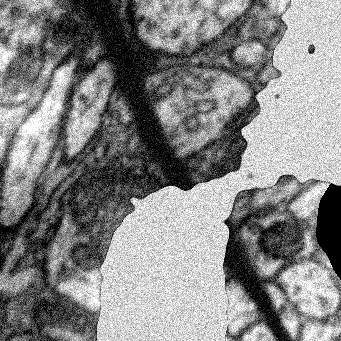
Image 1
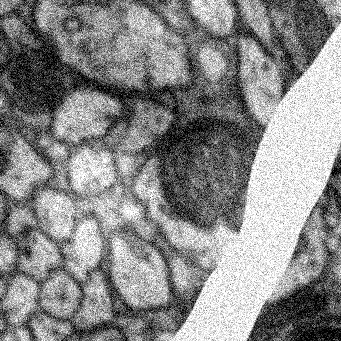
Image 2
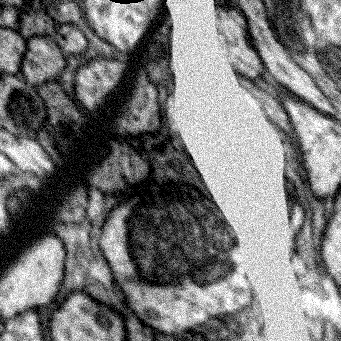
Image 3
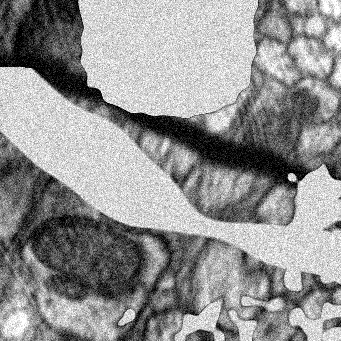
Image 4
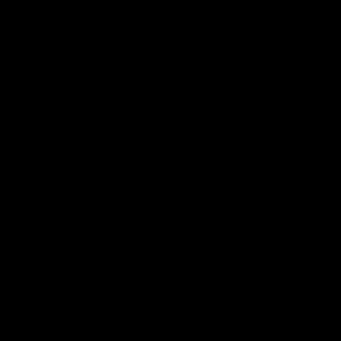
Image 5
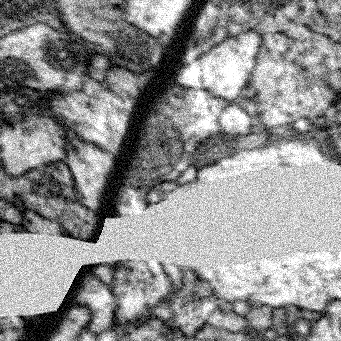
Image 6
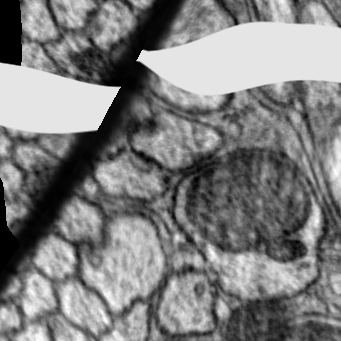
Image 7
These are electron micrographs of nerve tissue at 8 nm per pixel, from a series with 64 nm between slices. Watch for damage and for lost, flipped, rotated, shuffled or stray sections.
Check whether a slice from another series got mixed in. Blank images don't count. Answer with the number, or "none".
6

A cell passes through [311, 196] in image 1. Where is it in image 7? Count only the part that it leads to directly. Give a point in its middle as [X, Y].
[27, 155]

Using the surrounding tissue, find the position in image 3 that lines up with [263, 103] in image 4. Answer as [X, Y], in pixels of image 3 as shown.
[67, 113]

